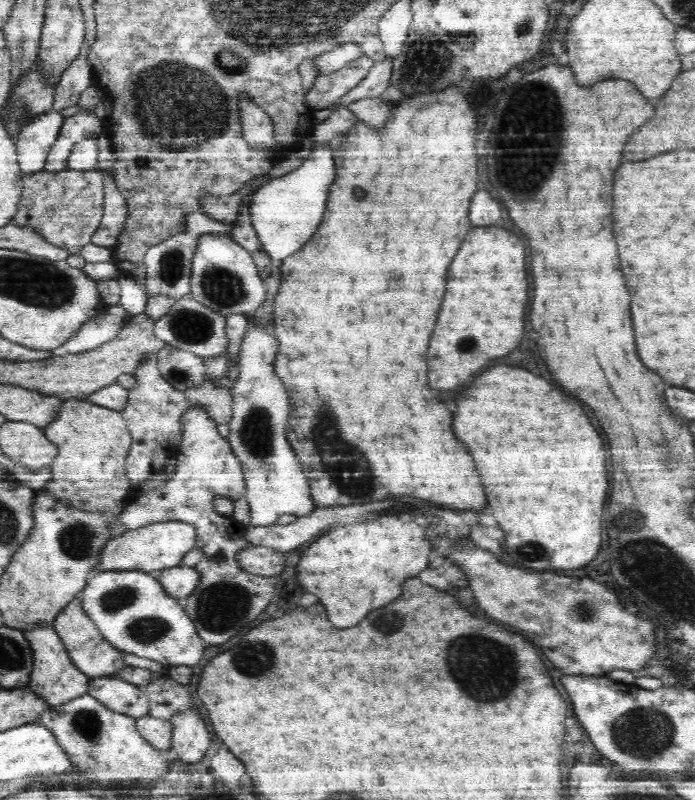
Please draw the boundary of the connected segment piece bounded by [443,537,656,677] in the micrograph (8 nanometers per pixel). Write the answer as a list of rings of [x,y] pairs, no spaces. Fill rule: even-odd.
[[[460,537],[457,543],[449,546],[443,557],[449,558],[464,571],[478,608],[482,608],[492,619],[499,620],[500,624],[504,622],[516,628],[519,635],[538,646],[544,656],[548,656],[548,660],[552,662],[550,668],[562,668],[562,674],[602,677],[604,672],[612,670],[636,672],[642,670],[646,662],[656,654],[654,624],[624,612],[616,594],[600,582],[594,582],[590,578],[556,576],[552,572],[542,571],[540,574],[520,570],[515,565],[498,561],[492,552],[478,547],[470,537]]]

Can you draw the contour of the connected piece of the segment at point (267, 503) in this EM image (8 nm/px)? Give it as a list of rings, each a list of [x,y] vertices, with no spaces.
[[[248,313],[246,319],[248,325],[245,326],[238,356],[239,377],[231,390],[232,418],[227,440],[244,473],[244,498],[249,506],[250,524],[270,526],[282,514],[302,517],[316,510],[317,506],[312,500],[302,464],[288,443],[287,424],[291,404],[284,383],[276,376],[273,367],[279,341],[272,324],[259,324],[253,313]]]

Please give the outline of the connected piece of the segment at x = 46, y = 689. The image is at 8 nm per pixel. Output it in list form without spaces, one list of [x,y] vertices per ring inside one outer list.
[[[53,622],[46,626],[32,627],[31,630],[24,631],[23,635],[33,650],[33,667],[28,688],[36,693],[37,698],[44,699],[45,706],[54,710],[87,693],[90,678],[72,663],[72,659],[68,656],[68,649],[56,634]]]

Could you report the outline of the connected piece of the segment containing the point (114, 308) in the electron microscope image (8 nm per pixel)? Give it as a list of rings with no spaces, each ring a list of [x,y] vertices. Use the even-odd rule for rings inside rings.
[[[110,305],[98,316],[86,320],[84,326],[74,336],[70,336],[68,342],[64,342],[62,347],[51,350],[51,353],[53,356],[66,356],[66,354],[86,352],[106,344],[108,340],[116,338],[120,328],[130,317],[122,305]]]

